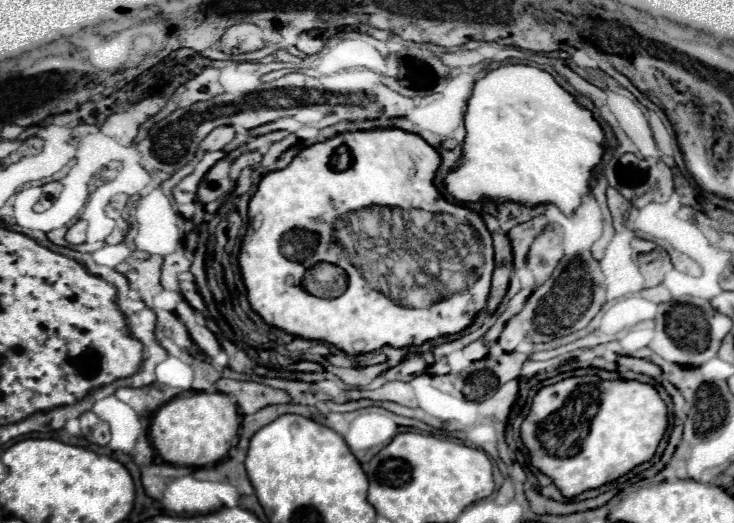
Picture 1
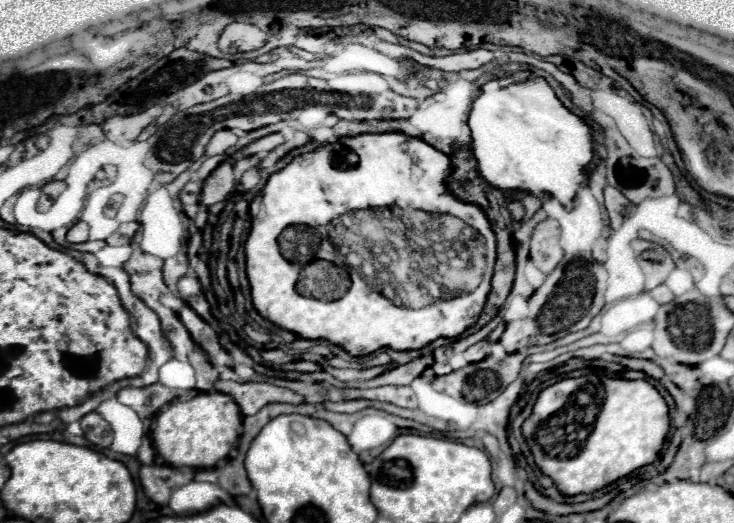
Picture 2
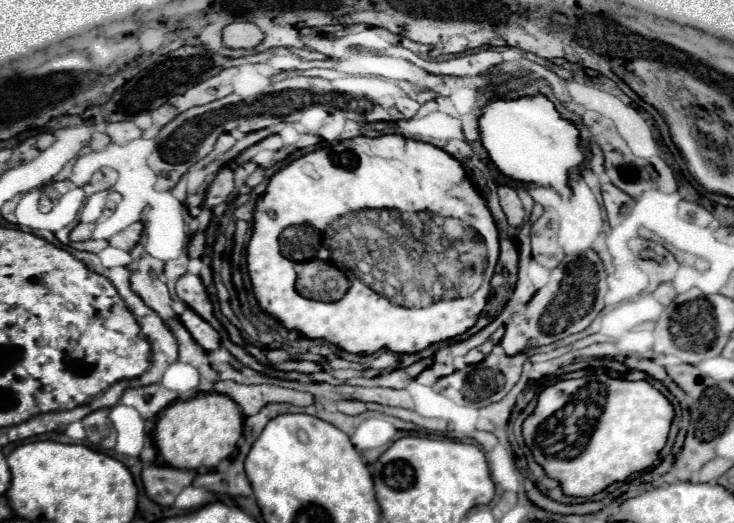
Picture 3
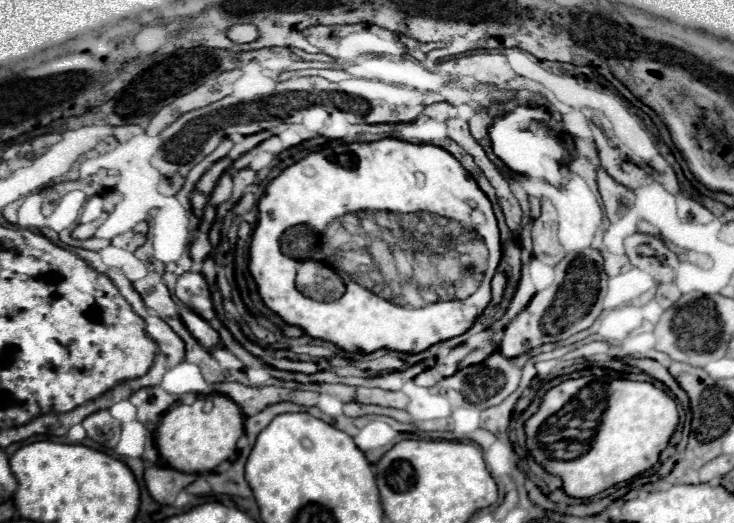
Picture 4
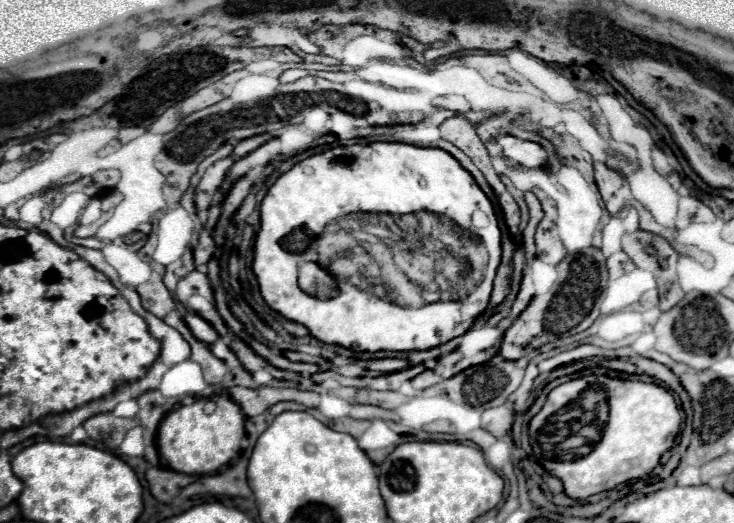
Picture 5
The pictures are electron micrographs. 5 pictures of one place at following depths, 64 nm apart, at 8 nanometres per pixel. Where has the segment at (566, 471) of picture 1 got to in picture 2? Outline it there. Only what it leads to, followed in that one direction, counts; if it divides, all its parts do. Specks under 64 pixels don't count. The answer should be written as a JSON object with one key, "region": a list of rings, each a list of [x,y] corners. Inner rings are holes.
{"region":[[[586,374],[544,388],[530,418],[522,424],[522,434],[536,466],[554,480],[564,496],[576,496],[596,492],[632,470],[652,464],[668,428],[668,406],[650,382]]]}

